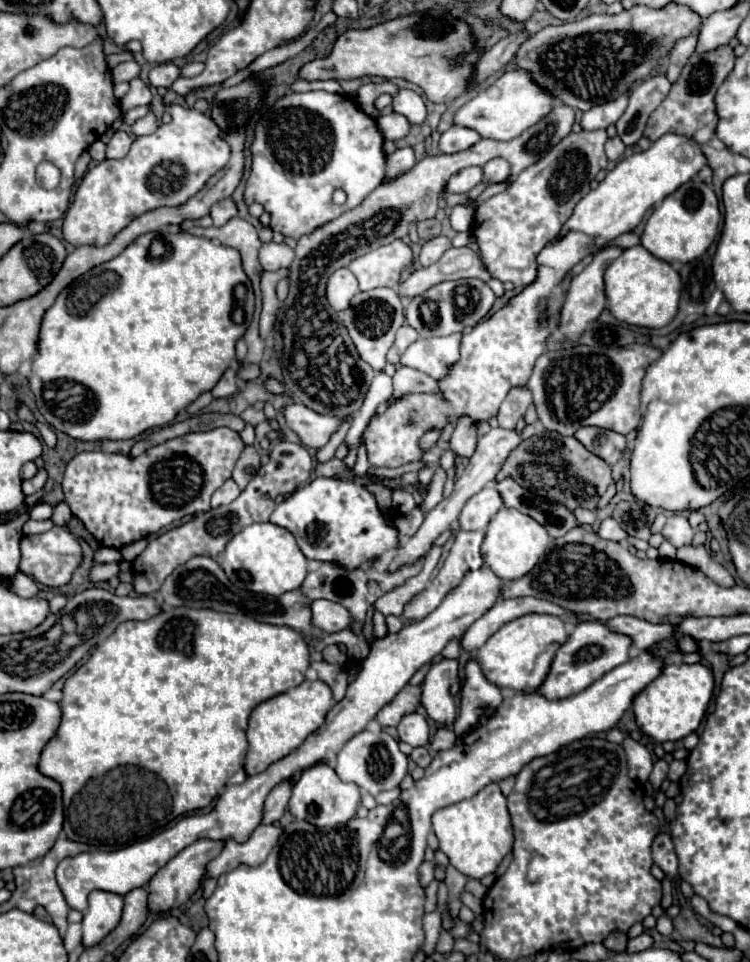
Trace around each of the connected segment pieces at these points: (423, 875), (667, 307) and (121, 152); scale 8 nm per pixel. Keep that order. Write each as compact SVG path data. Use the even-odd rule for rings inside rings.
M424 860L424 862L420 864L420 884L426 888L432 880L434 880L434 862Z
M642 244L622 250L622 254L606 268L604 282L606 282L608 310L620 322L632 326L662 328L668 322L672 322L672 318L678 312L680 290L682 290L680 274L672 264L650 254Z
M118 130L114 132L112 140L106 144L106 158L124 158L130 146L132 146L132 138L126 132Z

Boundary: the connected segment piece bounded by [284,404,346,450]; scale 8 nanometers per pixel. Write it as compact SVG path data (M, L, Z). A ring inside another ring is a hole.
M302 404L286 406L284 416L286 416L286 424L300 436L302 444L312 450L320 450L324 444L328 444L330 436L346 420L344 416L318 414Z

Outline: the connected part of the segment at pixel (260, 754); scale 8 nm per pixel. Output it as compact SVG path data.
M304 680L294 690L288 690L284 694L278 694L270 700L264 700L262 704L258 704L250 714L250 724L246 730L248 742L250 742L250 748L246 754L246 764L244 764L246 774L248 776L260 774L270 764L282 760L292 750L296 750L314 730L318 730L322 726L332 704L334 704L332 690L320 680L316 680L316 682Z

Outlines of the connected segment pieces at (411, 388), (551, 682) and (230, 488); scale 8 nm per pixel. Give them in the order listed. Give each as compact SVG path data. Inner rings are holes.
M402 366L400 370L396 370L396 374L394 374L394 396L418 394L418 392L436 394L438 392L436 380L432 380L428 374L422 374L420 370L414 370L414 368Z
M598 620L580 622L572 630L568 642L558 648L550 674L548 674L546 682L538 688L538 692L546 694L546 698L566 698L570 694L582 692L584 688L588 688L592 682L602 678L612 668L628 662L630 648L632 648L632 638L610 630L608 624L602 624Z
M226 480L212 496L212 508L218 508L218 506L224 506L224 504L230 504L236 496L240 494L238 486L234 480Z

